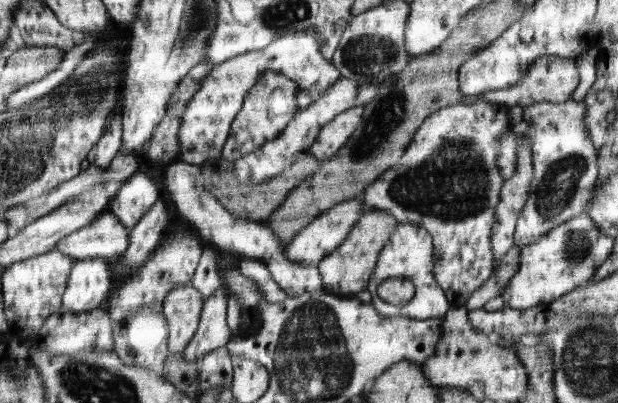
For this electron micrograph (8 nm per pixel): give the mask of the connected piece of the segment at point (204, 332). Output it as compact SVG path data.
M225 285L213 291L212 295L204 297L202 311L199 315L199 323L195 335L190 343L183 349L183 357L187 363L193 363L212 349L224 347L230 339L235 337L227 324L227 301L230 294Z

